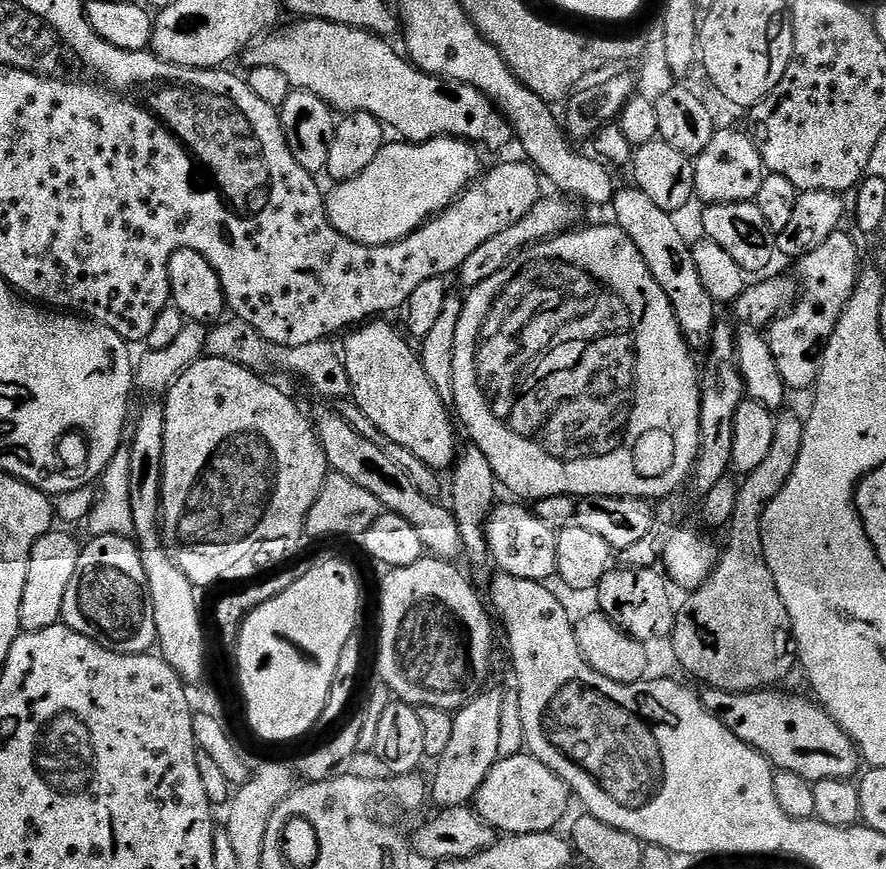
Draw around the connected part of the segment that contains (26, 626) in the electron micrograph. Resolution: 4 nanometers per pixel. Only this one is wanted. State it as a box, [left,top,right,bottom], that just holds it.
[21,530,81,633]

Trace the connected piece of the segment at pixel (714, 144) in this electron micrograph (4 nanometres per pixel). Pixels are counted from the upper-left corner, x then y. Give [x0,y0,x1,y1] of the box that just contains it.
[695,127,766,205]

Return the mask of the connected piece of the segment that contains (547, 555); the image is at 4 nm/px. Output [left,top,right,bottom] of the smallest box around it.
[484,502,557,582]

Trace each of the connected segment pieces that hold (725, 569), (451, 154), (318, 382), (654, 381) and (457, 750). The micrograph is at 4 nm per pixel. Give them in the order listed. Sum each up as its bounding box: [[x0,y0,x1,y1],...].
[[670,411,804,692],[326,136,481,248],[205,318,351,400],[454,222,702,502],[430,687,504,809]]

